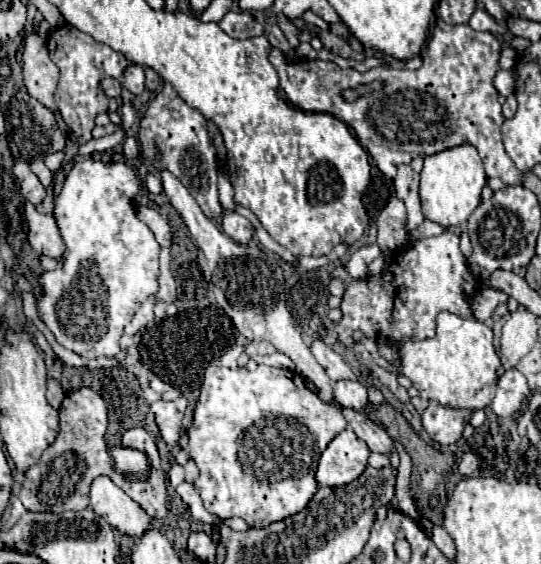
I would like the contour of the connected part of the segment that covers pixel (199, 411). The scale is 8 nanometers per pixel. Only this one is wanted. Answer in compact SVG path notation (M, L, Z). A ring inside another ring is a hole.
M210 364L204 372L200 398L194 410L194 422L188 430L190 458L200 470L194 488L204 508L226 520L244 518L252 528L264 528L272 522L298 514L316 492L316 466L330 440L346 428L340 408L324 404L306 386L304 378L292 370L280 370L260 364L254 372L238 366L236 370Z

